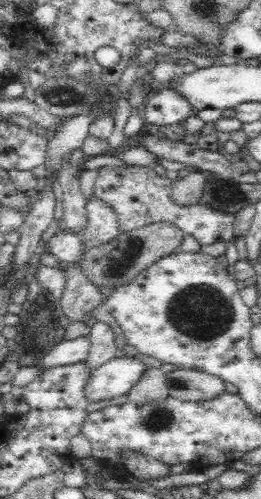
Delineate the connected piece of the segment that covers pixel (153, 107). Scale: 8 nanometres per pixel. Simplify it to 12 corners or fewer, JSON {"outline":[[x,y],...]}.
{"outline":[[165,84],[152,91],[143,120],[182,124],[191,103]]}

